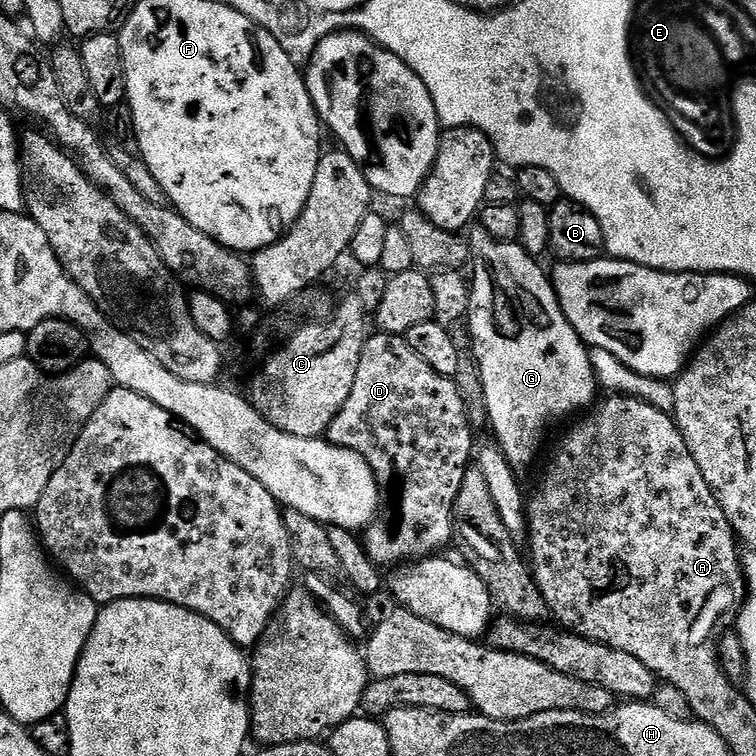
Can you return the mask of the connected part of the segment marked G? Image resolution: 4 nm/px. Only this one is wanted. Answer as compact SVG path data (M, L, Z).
M473 227L471 232L470 252L474 264L476 260L476 281L473 279L470 284L472 297L466 323L472 335L472 352L482 370L490 432L496 435L495 443L504 451L513 468L523 470L535 458L544 440L544 431L555 420L571 412L581 413L593 405L598 387L596 365L588 345L581 340L574 326L570 326L549 273L540 269L541 261L518 242L496 240L483 227Z

